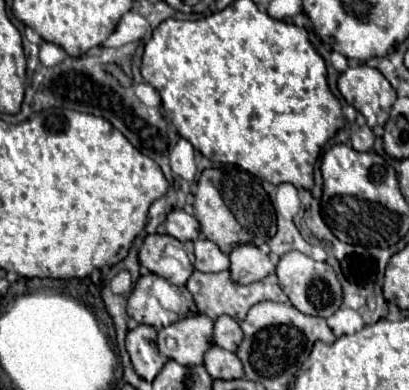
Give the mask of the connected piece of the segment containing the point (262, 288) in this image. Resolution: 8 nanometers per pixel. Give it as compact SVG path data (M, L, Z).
M195 270L191 274L191 278L187 280L185 288L193 294L193 300L199 308L201 314L207 314L209 318L217 320L219 316L227 314L231 316L235 322L243 322L245 314L249 312L251 306L255 306L257 302L265 302L265 300L271 300L271 302L289 302L289 298L285 296L285 292L281 290L279 282L277 282L277 276L275 274L269 274L267 278L259 280L259 282L253 282L253 284L237 284L231 280L231 274L225 270L225 272L217 272L217 274L205 274L205 272L199 272Z

